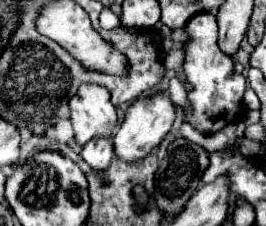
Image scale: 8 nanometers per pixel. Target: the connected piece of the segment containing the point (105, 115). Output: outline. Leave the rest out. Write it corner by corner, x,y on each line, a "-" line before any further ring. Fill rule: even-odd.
81,84
77,94
69,100
71,122
75,130
75,140
83,146
93,136
113,134
117,124
115,106
111,104
111,94
97,84

